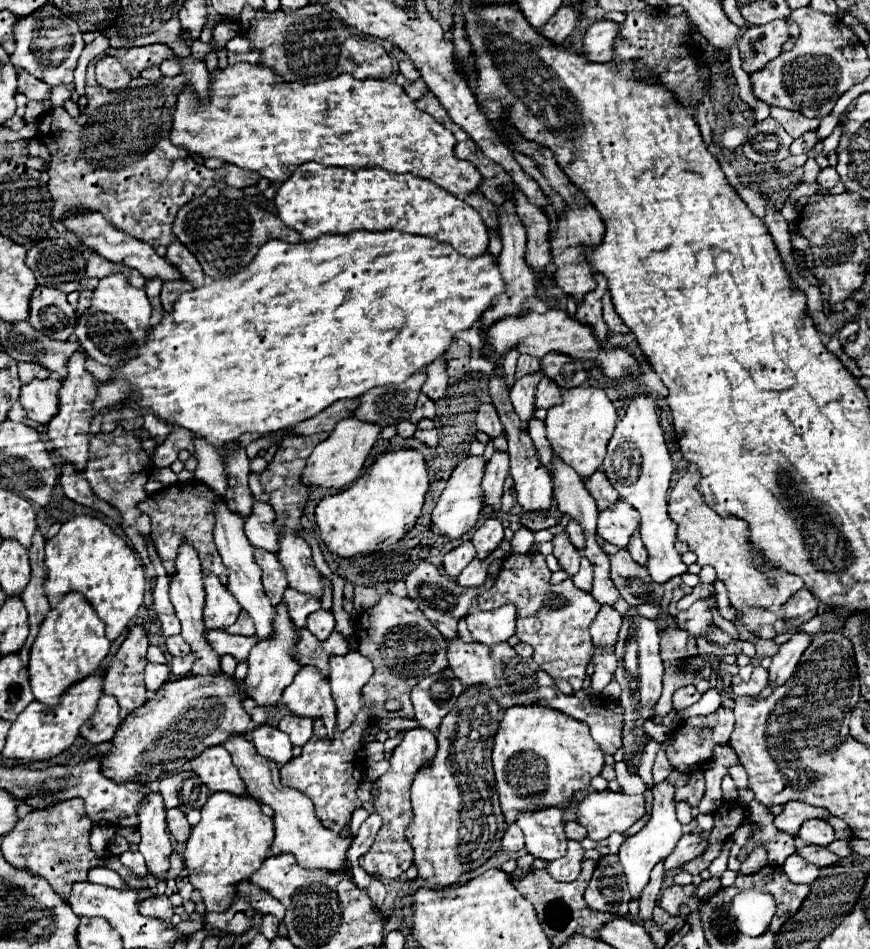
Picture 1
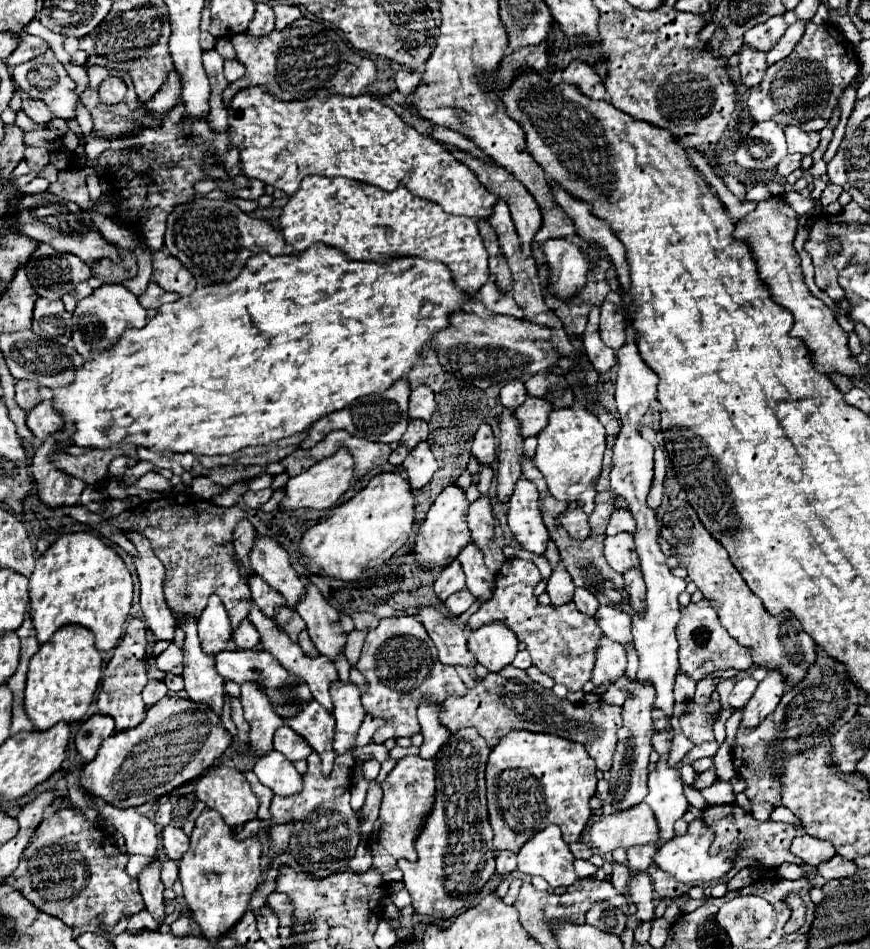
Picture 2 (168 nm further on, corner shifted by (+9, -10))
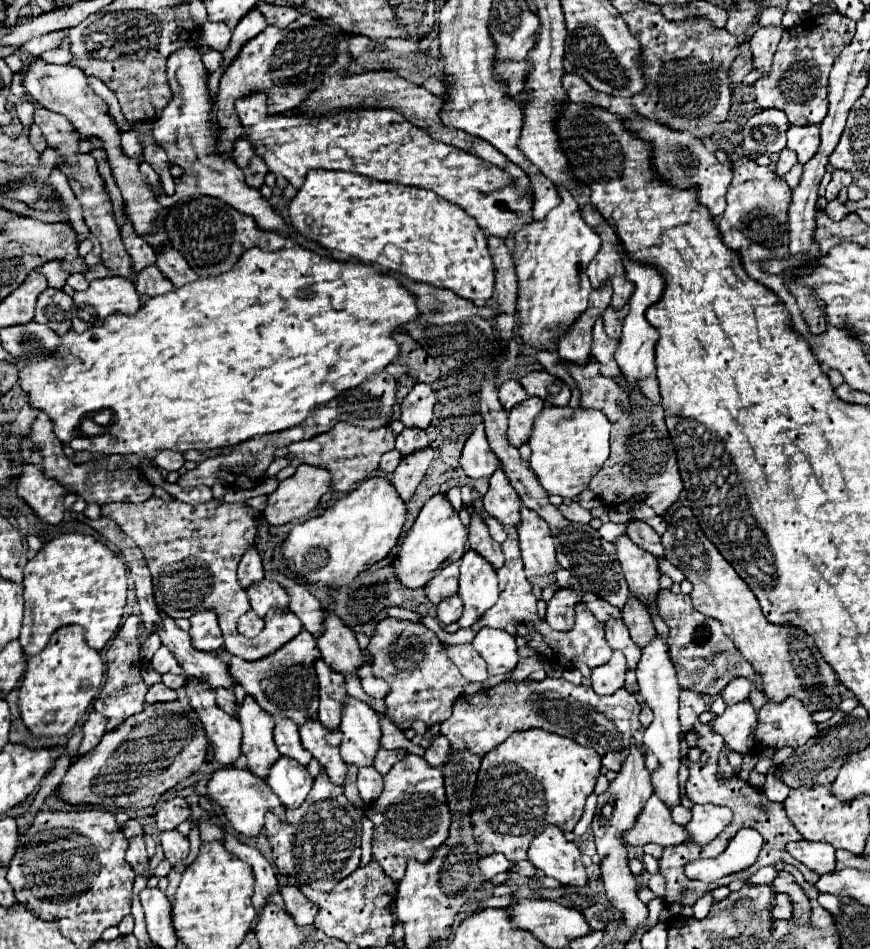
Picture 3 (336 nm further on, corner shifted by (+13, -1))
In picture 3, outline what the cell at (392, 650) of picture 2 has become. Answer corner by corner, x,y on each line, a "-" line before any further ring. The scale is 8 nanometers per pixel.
386,617
376,625
368,643
372,655
372,673
390,685
386,703
386,717
402,731
414,721
424,721
428,727
442,723
452,713
452,703
464,693
468,681
454,667
454,663
442,651
442,643
434,631
422,623
400,621

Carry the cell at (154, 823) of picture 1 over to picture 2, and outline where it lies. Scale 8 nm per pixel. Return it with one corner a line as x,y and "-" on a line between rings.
156,860
152,866
148,866
140,876
140,894
144,898
146,910
156,918
158,924
164,924
166,918
166,906
164,906
164,886
160,882
160,862

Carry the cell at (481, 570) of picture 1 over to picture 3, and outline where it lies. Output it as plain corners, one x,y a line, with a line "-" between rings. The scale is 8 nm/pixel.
452,595
452,597
446,597
444,601
440,601
440,605
436,607
436,613
438,613
438,619
448,625
452,621
458,621
462,609
464,607
460,601
460,595

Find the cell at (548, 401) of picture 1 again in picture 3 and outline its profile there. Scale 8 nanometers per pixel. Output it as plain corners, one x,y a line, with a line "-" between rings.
528,397
526,401
522,401
520,405
514,405
508,413
510,417
510,427
508,427
508,439
514,447
520,447
524,441
530,439
532,433
532,425
536,415
542,411
544,401
540,401
538,397

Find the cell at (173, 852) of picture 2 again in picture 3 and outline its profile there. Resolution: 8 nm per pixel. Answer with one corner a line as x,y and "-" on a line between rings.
170,829
170,831
162,831
160,833
160,843
164,849
166,859
174,865
178,859
184,859
190,851
190,841
188,837
184,837
180,831

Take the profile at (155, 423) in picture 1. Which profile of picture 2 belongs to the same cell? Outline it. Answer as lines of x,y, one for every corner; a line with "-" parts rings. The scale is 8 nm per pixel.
138,448
138,456
140,456
140,460
148,460
156,468
160,468
160,470
172,470
174,474
190,472
192,466
194,466
194,460
196,460
194,454
172,454
172,458
166,458
166,456
160,456
160,454
150,452
146,448

